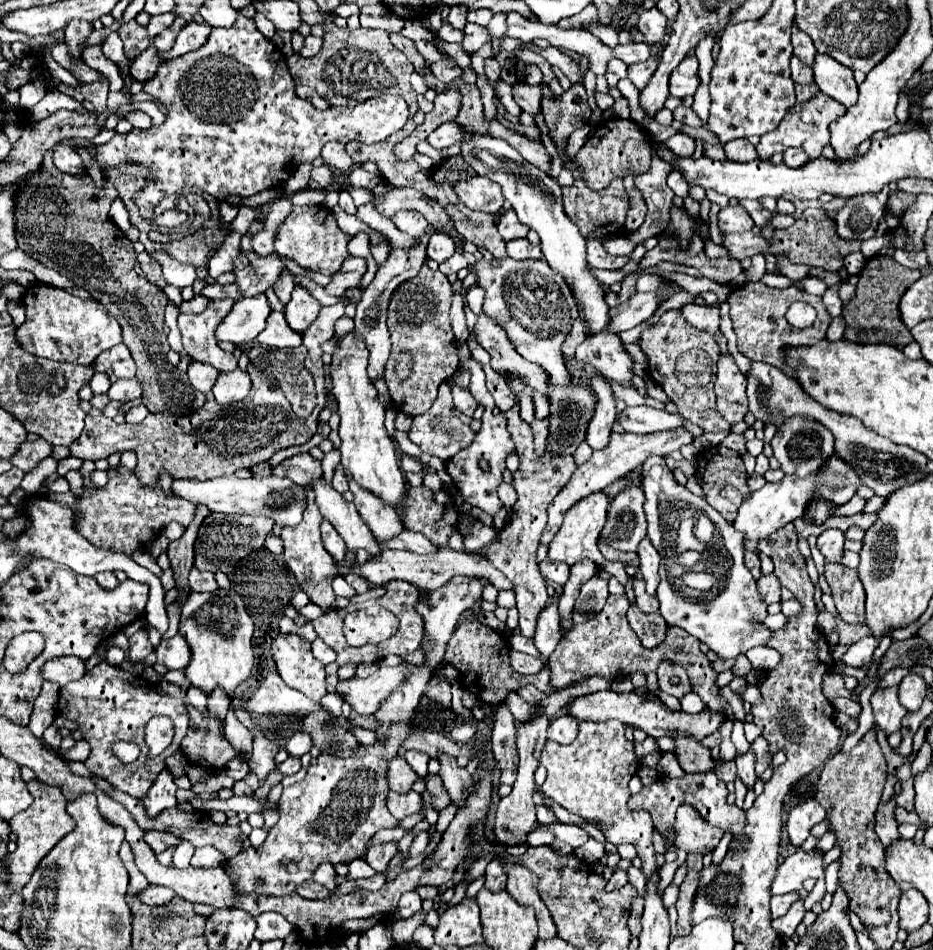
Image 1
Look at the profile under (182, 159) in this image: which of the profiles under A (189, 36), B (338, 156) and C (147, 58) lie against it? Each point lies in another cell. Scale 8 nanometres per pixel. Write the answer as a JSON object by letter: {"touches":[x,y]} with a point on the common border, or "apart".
{"A":{"touches":[191,50]},"B":{"touches":[329,142]},"C":{"touches":[154,73]}}

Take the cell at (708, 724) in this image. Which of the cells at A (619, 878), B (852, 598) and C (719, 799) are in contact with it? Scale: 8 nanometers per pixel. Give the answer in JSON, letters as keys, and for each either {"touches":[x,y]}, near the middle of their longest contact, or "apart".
{"A":"apart","B":"apart","C":"apart"}

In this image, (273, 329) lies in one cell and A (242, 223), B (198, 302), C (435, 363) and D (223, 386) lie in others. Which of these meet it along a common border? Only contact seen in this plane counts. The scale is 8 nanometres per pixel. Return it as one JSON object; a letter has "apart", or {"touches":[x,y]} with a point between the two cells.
{"A":"apart","B":"apart","C":"apart","D":"apart"}

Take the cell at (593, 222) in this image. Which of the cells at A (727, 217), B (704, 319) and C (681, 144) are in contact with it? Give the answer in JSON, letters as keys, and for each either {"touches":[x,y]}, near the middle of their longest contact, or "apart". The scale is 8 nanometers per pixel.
{"A":"apart","B":"apart","C":"apart"}

